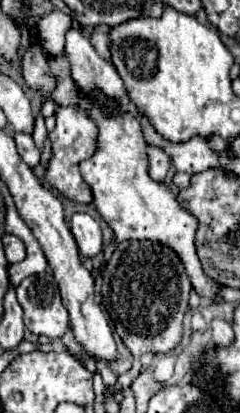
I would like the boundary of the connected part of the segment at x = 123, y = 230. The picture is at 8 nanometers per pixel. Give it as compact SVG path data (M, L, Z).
M62 53L58 57L50 55L48 63L50 63L50 75L54 75L54 79L56 79L56 89L52 91L52 101L60 107L72 105L72 107L86 111L86 115L90 115L90 119L94 119L94 123L98 127L96 151L90 159L84 159L80 163L80 173L92 189L92 205L98 209L102 219L114 231L114 241L103 250L104 261L108 262L120 241L126 241L126 239L162 243L162 245L170 247L182 259L194 291L200 297L216 299L222 285L204 273L202 263L196 253L196 245L194 245L198 219L194 219L194 215L190 215L190 211L180 207L176 195L164 181L154 181L148 175L146 141L142 135L140 121L130 113L122 113L118 109L118 101L108 101L108 97L102 91L96 91L94 95L82 93L70 77L70 61L68 61L66 53Z

